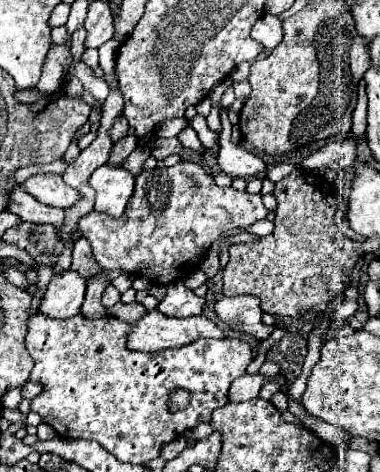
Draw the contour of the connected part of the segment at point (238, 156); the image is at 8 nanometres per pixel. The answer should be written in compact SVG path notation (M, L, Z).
M218 105L218 111L221 118L221 150L217 154L217 164L219 168L229 174L231 178L253 178L253 176L261 176L265 172L265 162L261 158L257 158L255 154L247 152L243 146L235 144L231 140L231 128L233 124L229 121L228 112Z

